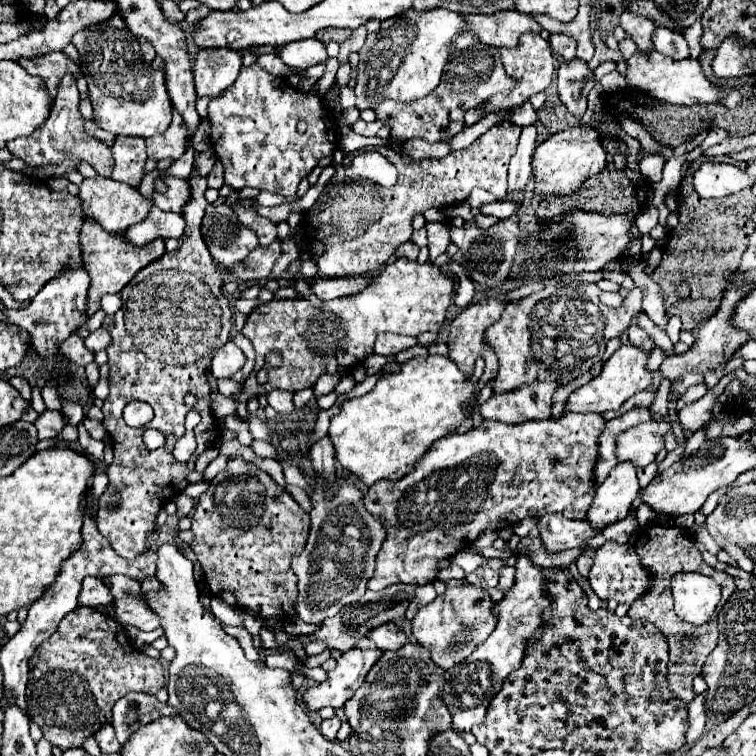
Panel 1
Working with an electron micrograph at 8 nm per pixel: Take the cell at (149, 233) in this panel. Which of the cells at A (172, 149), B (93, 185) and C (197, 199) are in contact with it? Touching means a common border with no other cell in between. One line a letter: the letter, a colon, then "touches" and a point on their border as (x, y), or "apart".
A: apart
B: touches (139, 220)
C: touches (184, 227)

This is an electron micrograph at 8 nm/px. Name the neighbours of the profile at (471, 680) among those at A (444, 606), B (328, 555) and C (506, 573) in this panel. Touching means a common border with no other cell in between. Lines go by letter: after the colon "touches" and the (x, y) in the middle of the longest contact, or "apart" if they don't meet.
A: touches (478, 643)
B: apart
C: touches (513, 580)

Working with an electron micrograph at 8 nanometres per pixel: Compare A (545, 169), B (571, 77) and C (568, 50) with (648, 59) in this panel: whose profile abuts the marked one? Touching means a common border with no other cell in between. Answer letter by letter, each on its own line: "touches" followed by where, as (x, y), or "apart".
A: apart
B: apart
C: apart

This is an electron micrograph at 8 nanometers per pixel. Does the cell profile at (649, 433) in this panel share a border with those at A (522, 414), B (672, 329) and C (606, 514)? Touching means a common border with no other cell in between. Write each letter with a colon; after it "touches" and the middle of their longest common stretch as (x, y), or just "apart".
A: apart
B: apart
C: touches (628, 462)

